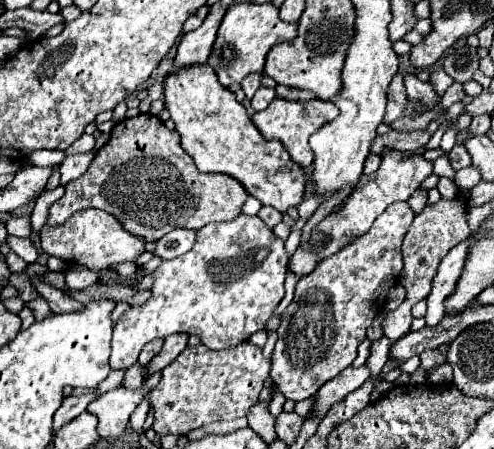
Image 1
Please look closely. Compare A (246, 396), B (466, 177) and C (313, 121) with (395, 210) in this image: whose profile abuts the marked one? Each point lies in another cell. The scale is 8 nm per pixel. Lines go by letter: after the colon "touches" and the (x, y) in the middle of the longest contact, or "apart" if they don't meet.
A: touches (269, 369)
B: apart
C: apart

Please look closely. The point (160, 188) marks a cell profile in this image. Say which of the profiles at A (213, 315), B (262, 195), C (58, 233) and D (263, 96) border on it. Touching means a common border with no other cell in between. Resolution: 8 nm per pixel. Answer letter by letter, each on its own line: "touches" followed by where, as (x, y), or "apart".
A: touches (217, 221)
B: touches (211, 171)
C: touches (109, 214)
D: apart

